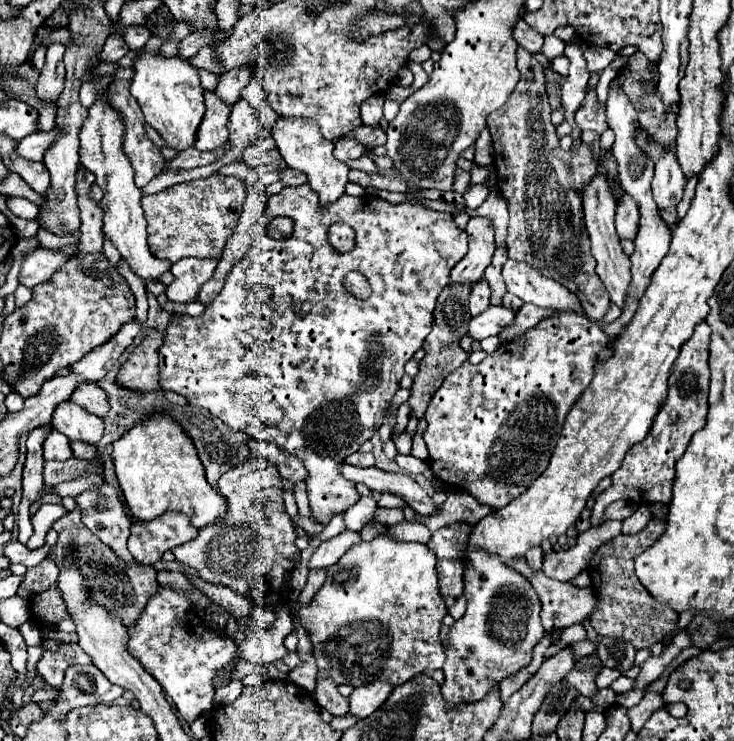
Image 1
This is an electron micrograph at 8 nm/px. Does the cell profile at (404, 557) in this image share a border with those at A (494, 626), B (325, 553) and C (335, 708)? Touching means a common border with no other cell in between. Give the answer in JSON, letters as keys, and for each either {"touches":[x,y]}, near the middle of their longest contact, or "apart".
{"A":{"touches":[444,654]},"B":{"touches":[344,554]},"C":{"touches":[329,678]}}

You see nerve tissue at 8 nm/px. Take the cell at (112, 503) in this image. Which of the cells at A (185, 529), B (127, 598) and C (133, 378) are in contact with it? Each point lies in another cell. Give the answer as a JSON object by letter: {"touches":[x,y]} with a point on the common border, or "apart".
{"A":{"touches":[127,544]},"B":{"touches":[102,541]},"C":"apart"}

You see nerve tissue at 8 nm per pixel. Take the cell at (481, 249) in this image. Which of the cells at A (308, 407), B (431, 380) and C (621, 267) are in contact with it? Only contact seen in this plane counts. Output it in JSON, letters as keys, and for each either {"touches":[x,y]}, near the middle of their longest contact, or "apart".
{"A":{"touches":[461,258]},"B":{"touches":[459,283]},"C":"apart"}

